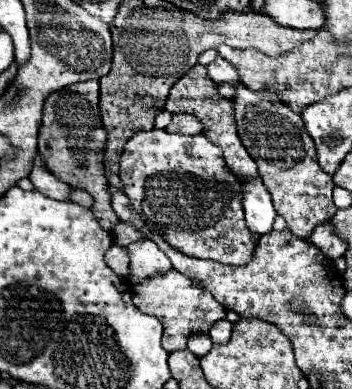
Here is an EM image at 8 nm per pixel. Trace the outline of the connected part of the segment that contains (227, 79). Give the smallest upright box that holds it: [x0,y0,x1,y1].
[208,57,240,85]

